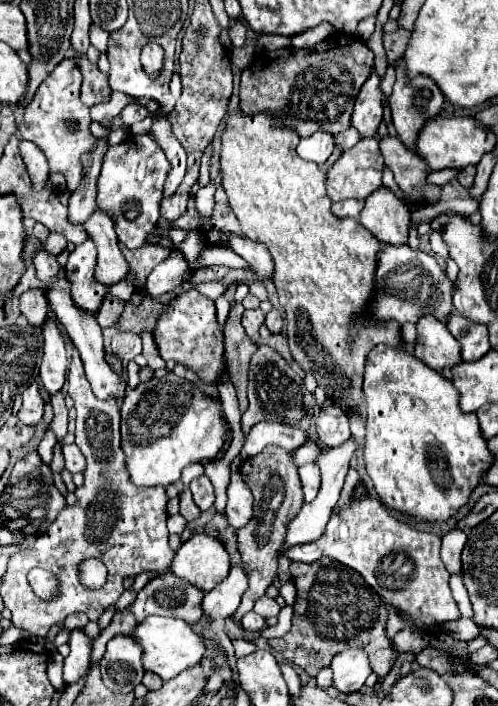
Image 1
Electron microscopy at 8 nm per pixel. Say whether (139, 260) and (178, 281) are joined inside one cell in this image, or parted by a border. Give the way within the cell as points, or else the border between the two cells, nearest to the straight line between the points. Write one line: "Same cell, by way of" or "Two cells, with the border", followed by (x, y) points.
Two cells, with the border (145, 289), (148, 275), (154, 270), (154, 267), (157, 267), (163, 260), (168, 259), (173, 248)

